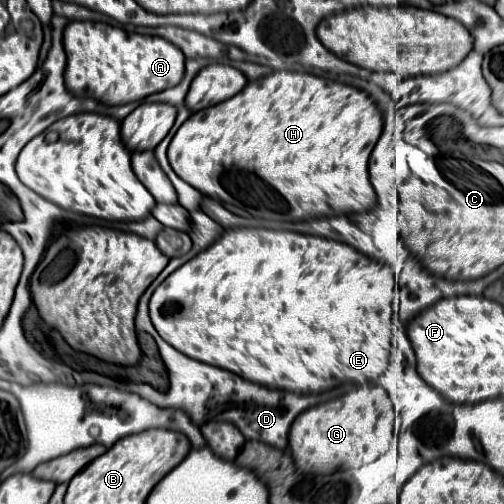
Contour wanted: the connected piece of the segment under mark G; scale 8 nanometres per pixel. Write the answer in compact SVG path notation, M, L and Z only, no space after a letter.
M358 386L356 390L336 400L314 406L312 410L304 410L304 414L300 414L296 422L292 422L290 452L296 462L296 468L302 474L332 474L340 466L344 468L374 462L376 458L388 452L392 436L394 436L394 406L390 394L384 394L382 386Z

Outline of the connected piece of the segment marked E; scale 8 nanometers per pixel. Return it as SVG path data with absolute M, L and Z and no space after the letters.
M232 228L226 230L212 246L196 254L184 266L174 270L152 294L150 298L150 318L156 332L178 352L212 364L216 368L224 368L228 372L238 374L244 380L262 384L266 388L286 390L294 394L320 393L318 384L326 382L326 372L340 382L366 384L374 382L388 368L388 346L390 346L390 326L392 326L392 290L396 286L396 274L388 264L380 264L362 252L350 248L348 244L326 240L320 236L306 236L286 230L256 230L256 228Z

